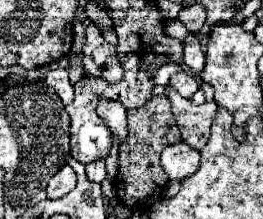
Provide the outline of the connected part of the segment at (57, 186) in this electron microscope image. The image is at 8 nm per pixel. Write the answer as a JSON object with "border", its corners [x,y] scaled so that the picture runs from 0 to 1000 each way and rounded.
{"border":[[[240,753],[217,799],[179,836],[179,900],[186,909],[224,909],[240,890],[255,890],[293,836],[293,799],[262,753]]]}

